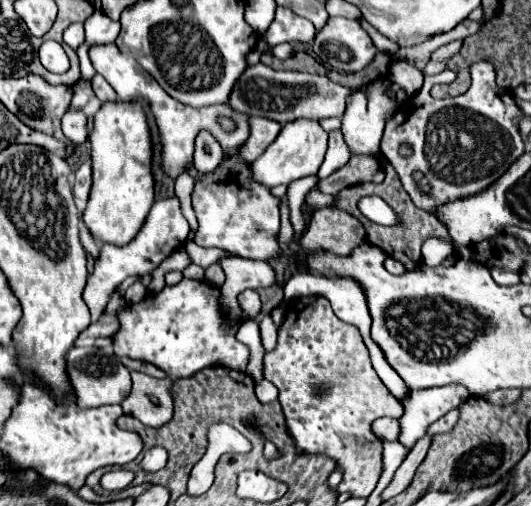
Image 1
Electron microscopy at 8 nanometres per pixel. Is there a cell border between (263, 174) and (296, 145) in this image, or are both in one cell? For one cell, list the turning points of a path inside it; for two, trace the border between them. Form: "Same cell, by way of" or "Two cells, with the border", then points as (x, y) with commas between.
Same cell, by way of (280, 158)

